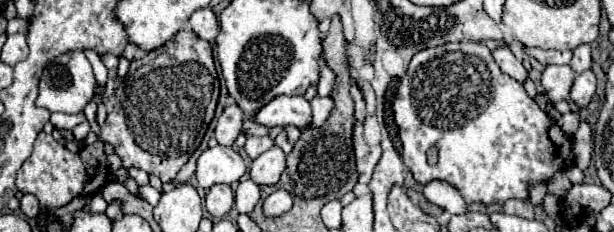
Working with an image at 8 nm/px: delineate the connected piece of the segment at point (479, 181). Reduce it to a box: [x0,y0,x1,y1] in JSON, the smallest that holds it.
[392,43,574,203]

